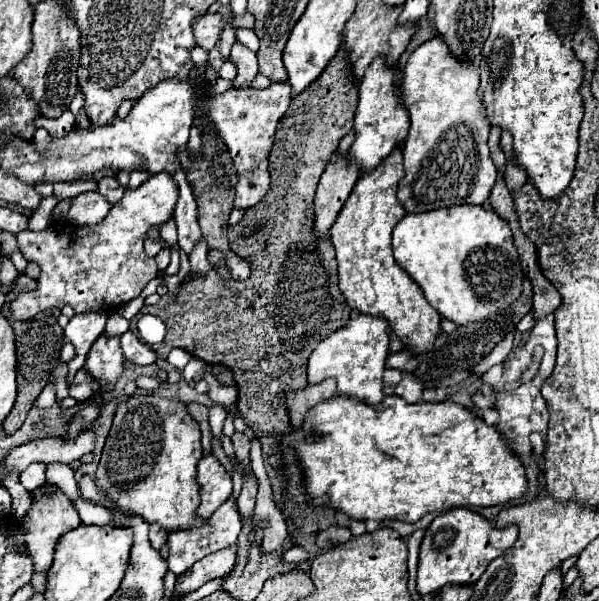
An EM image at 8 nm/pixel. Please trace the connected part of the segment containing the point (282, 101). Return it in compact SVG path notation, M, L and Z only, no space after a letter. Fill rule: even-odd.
M273 82L263 90L255 88L231 88L221 96L215 96L207 108L207 122L215 128L217 136L231 154L231 162L237 172L237 194L233 208L251 208L255 206L269 188L269 152L273 146L273 134L277 122L285 114L291 102L291 88L287 82Z

